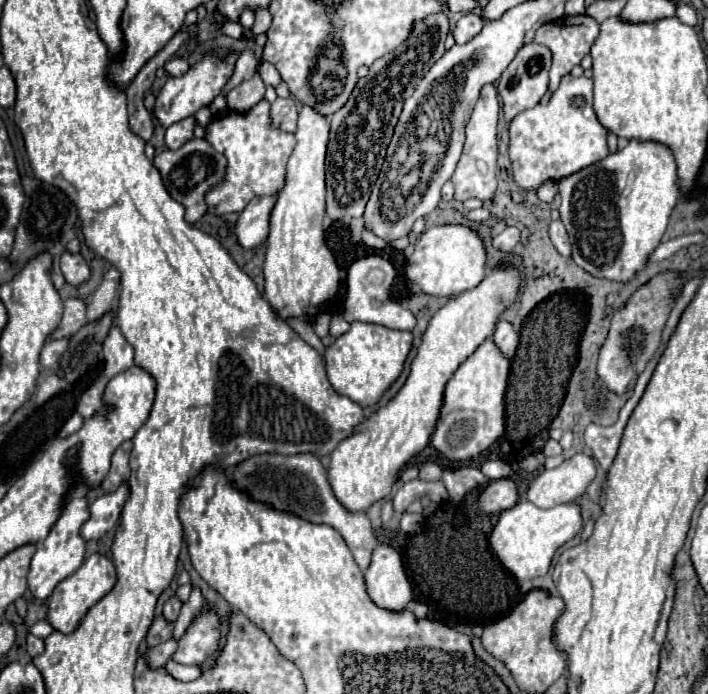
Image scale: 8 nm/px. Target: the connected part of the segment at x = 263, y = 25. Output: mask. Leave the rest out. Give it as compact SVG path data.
M255 9L255 25L253 25L253 33L265 33L271 25L271 15L269 11L263 9Z

